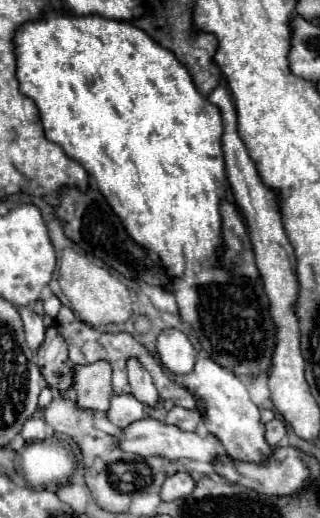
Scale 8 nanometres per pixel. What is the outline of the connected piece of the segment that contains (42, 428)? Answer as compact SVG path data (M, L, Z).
M29 418L29 420L25 422L21 434L23 434L23 438L25 438L27 442L31 442L31 440L45 440L45 438L47 438L47 424L45 424L45 420Z

